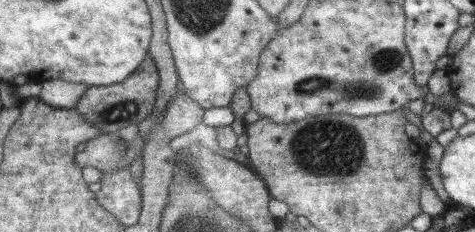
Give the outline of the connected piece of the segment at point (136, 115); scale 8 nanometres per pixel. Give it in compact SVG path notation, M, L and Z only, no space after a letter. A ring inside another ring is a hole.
M148 55L124 81L114 85L89 86L76 109L88 123L99 127L104 133L117 132L128 125L139 124L154 111L158 88L159 71L151 55Z

